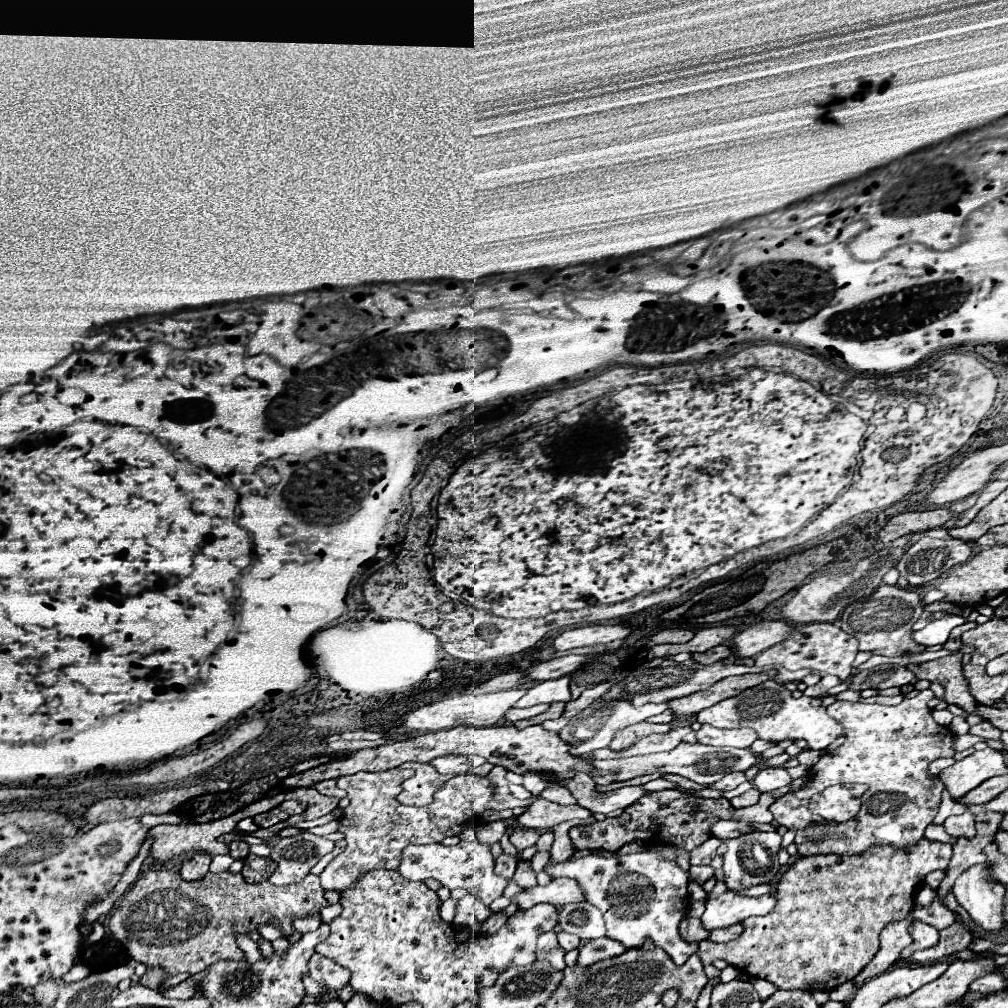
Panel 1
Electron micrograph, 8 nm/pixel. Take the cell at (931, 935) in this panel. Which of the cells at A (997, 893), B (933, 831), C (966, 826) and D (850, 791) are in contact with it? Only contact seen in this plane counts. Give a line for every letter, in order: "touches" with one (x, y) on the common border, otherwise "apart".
A: apart
B: apart
C: apart
D: apart

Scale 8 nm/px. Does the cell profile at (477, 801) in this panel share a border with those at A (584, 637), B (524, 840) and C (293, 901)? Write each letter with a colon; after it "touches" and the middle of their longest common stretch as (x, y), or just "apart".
A: apart
B: apart
C: touches (321, 883)

